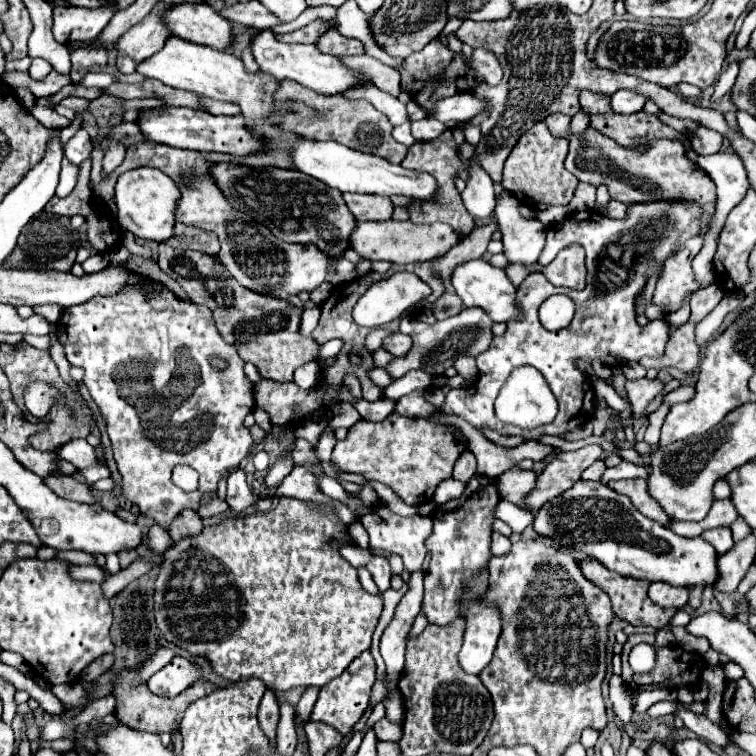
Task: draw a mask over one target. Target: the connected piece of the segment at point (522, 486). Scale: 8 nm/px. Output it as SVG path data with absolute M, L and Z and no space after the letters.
M513 466L511 470L503 472L499 476L499 490L503 494L503 500L509 500L517 506L521 506L523 496L529 492L529 488L533 488L535 484L535 472L533 470L523 470L519 466Z

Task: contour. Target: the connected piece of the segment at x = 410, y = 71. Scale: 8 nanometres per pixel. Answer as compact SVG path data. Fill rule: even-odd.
M435 38L423 50L405 58L399 68L399 74L403 92L407 92L423 110L431 114L435 110L435 104L447 96L455 96L459 92L473 92L483 82L499 84L499 80L503 78L503 68L487 46L475 48L473 56L465 58L461 52L453 52L443 40Z

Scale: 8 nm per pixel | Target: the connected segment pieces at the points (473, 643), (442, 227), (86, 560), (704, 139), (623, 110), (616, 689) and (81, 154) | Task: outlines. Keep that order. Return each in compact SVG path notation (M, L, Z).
M473 598L465 610L465 640L459 652L459 664L469 674L479 674L493 656L497 638L501 632L499 610L493 606L483 606L481 598Z
M381 220L381 222L357 222L355 232L351 232L351 248L369 260L389 260L395 264L423 262L435 256L445 254L459 242L457 232L449 224L433 224L419 226L413 222L397 222L397 220Z
M67 550L67 552L59 552L57 558L63 558L71 564L95 564L95 554L89 552L81 552L81 550Z
M697 126L693 132L689 132L689 142L691 142L691 148L701 154L701 156L709 156L709 154L715 154L719 152L721 148L721 142L723 142L723 136L711 128L705 128L705 126Z
M619 90L611 96L611 110L619 112L619 114L633 114L633 112L639 112L645 102L647 102L647 98L637 92Z
M613 674L611 680L609 680L609 700L613 702L615 714L625 724L629 724L631 722L631 716L633 716L633 710L631 710L631 694L633 694L633 690L623 682L623 678L617 676L617 674Z
M79 130L65 146L65 156L73 164L81 164L83 160L89 160L91 152L93 152L93 142L85 130Z

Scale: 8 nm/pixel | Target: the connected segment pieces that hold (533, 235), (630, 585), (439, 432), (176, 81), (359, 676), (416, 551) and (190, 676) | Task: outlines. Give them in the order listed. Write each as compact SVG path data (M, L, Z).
M505 192L501 200L497 200L495 216L503 234L503 254L511 264L531 266L539 260L545 248L545 226L541 222L531 224L529 220L521 218L517 204L519 202L509 192Z
M579 556L577 558L579 566L581 566L581 572L585 574L587 580L595 582L605 594L609 594L611 598L611 604L613 604L613 612L627 620L629 624L633 626L651 626L655 630L667 626L667 622L671 620L671 616L677 612L675 608L661 608L657 604L653 604L647 596L647 588L649 588L649 582L647 580L635 580L635 578L627 578L627 576L619 576L617 572L611 572L607 568L603 568L599 562L595 562L595 558L585 558L585 556Z
M391 414L377 424L367 420L355 422L347 438L335 444L331 460L345 472L355 472L389 486L405 504L421 506L433 500L439 482L451 478L453 464L461 452L463 448L451 436L449 428L425 418L415 420Z
M169 36L165 46L155 56L139 62L137 72L145 78L157 78L173 88L191 90L215 100L237 102L249 120L263 120L269 112L273 112L273 92L279 88L279 82L269 74L247 74L241 58L233 54L219 52L201 44L191 44L175 36Z
M363 652L347 666L347 672L343 672L343 676L337 676L335 680L331 680L331 684L325 684L321 688L309 720L325 722L343 734L349 732L353 728L353 724L363 716L365 708L369 706L373 682L375 682L375 660L369 652Z
M381 506L375 512L361 516L361 524L365 526L365 530L369 534L369 548L371 550L385 550L385 552L399 554L403 558L405 570L409 570L409 572L421 570L423 558L427 556L427 550L425 550L423 542L431 534L431 526L433 526L429 516L421 516L421 514L399 516L399 514L391 512L387 506Z
M175 656L167 666L163 666L159 672L155 672L147 686L153 694L159 696L177 696L185 688L189 688L193 682L201 678L203 668L197 662L191 662L183 656Z

